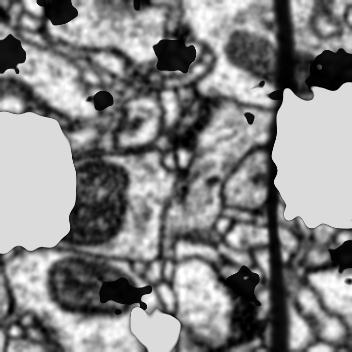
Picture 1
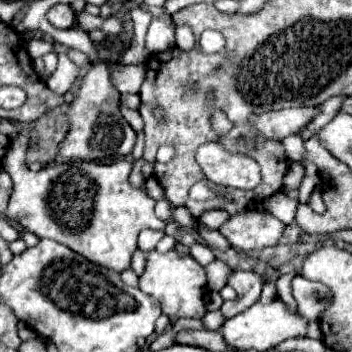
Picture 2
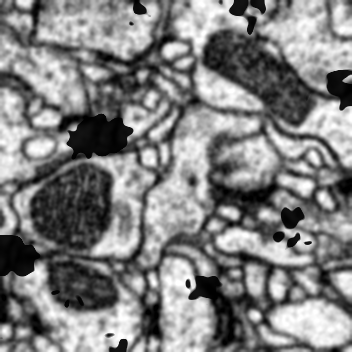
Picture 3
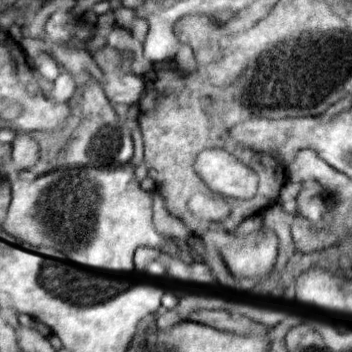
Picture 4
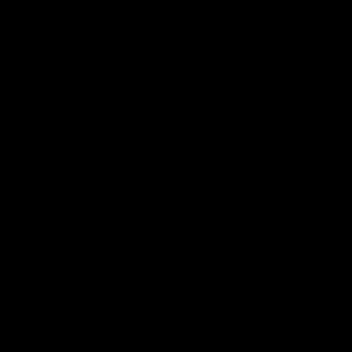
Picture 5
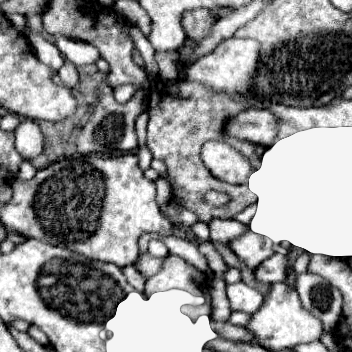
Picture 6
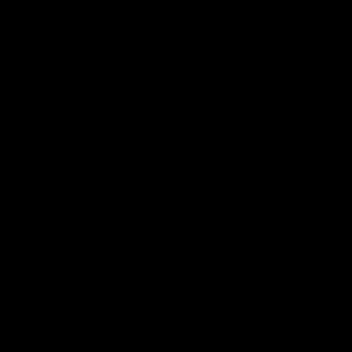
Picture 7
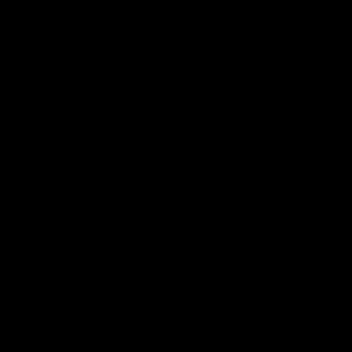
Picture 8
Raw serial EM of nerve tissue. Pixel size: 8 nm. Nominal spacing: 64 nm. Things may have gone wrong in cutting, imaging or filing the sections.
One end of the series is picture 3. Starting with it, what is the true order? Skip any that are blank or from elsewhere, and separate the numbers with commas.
3, 1, 6, 4, 2

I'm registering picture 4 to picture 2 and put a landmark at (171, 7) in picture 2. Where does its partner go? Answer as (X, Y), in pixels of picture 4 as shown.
(169, 16)

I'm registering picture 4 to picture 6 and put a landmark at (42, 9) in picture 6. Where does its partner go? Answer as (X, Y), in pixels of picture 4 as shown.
(40, 19)

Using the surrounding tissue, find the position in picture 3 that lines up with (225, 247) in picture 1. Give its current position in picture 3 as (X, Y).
(211, 248)

